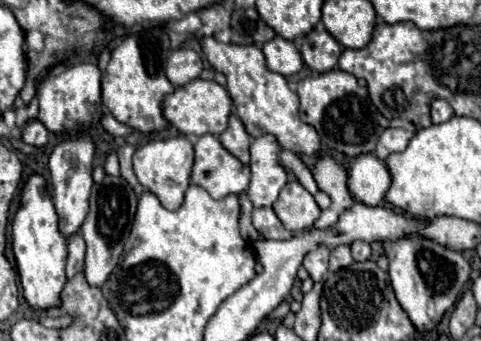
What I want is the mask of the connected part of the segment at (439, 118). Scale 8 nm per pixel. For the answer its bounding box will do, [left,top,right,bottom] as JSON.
[432,99,454,123]

